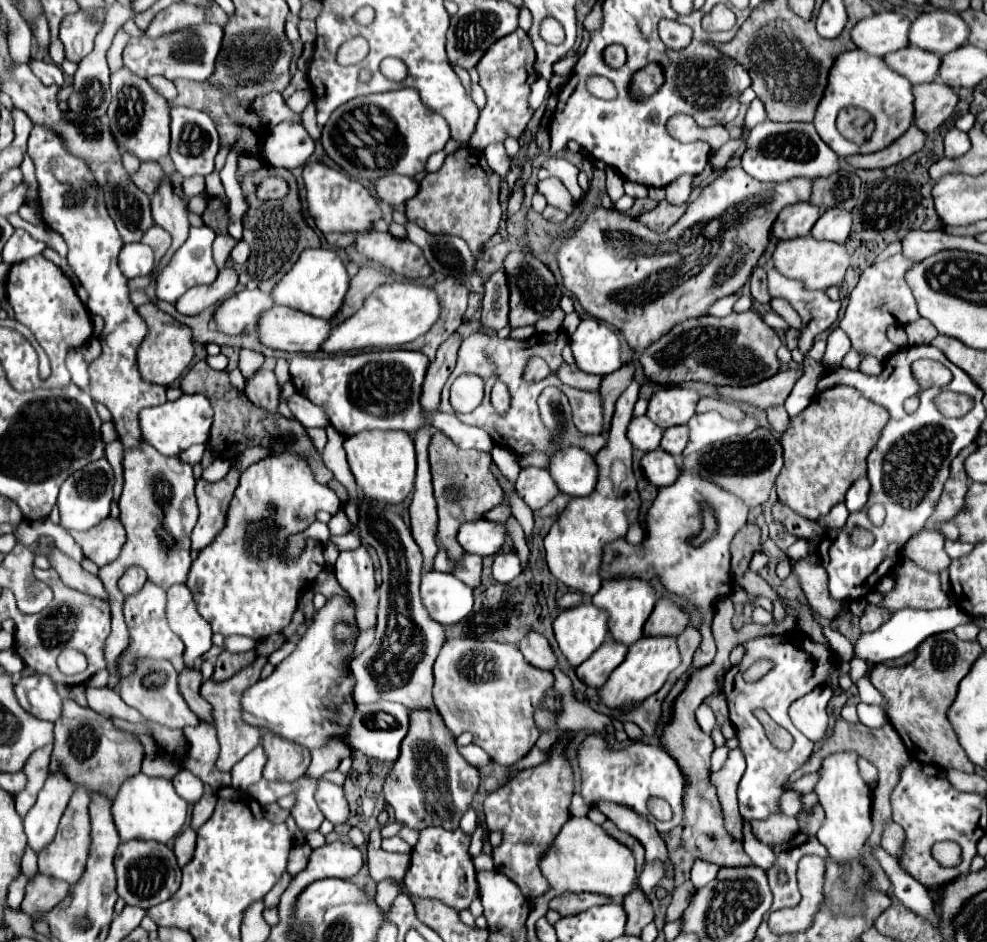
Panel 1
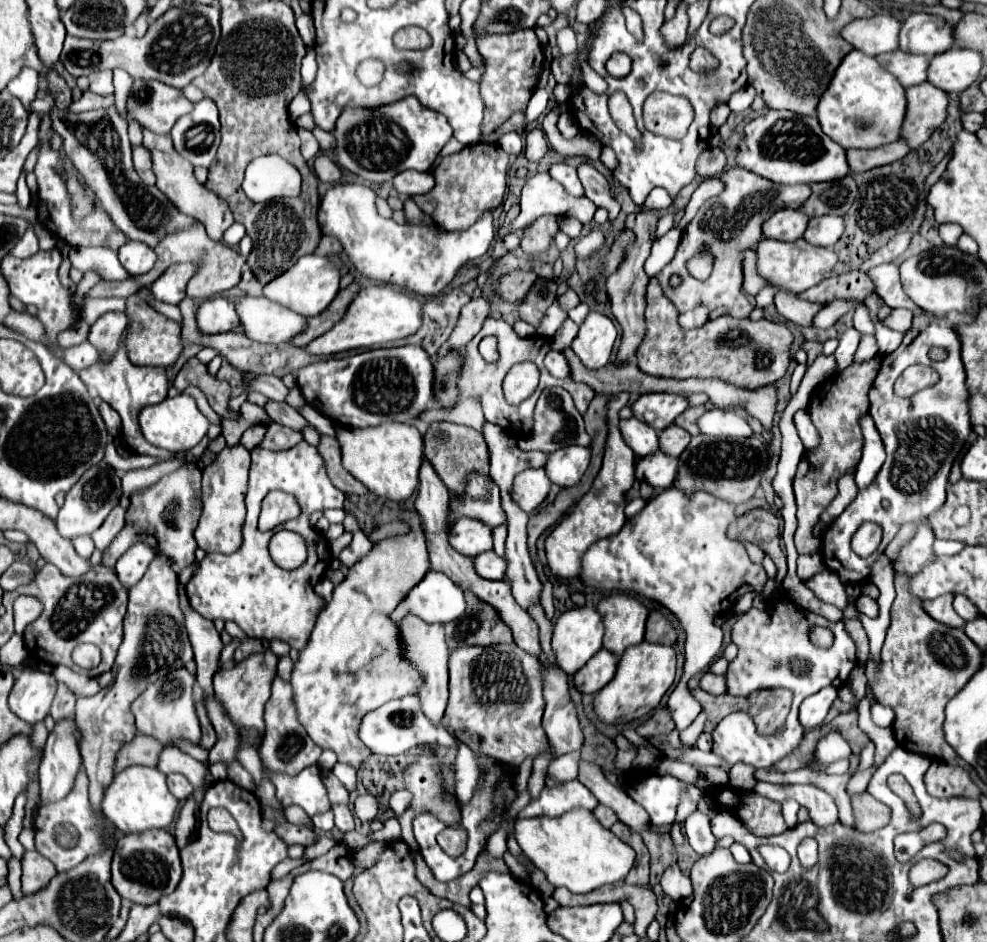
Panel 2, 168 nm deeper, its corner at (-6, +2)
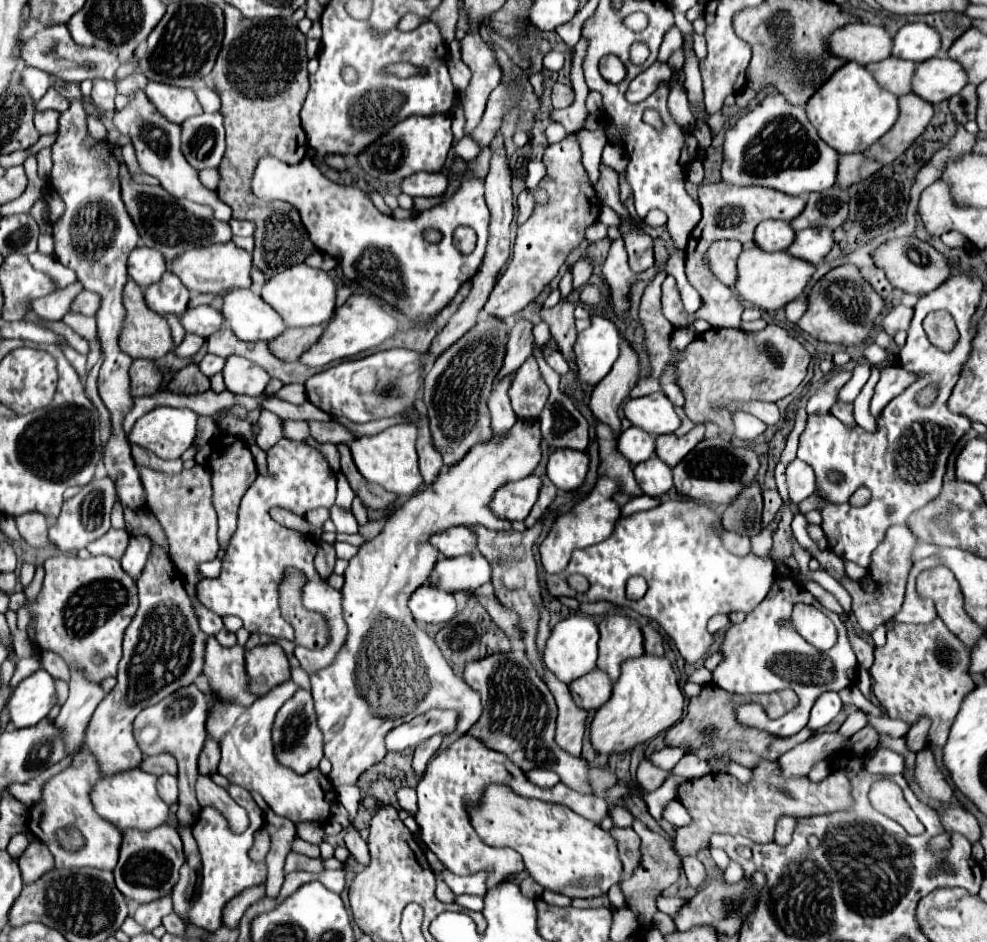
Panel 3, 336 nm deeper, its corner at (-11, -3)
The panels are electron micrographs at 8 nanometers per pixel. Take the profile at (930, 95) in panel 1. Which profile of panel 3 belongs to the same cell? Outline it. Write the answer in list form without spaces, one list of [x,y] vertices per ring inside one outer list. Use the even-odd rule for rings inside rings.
[[[905,94],[899,98],[899,118],[895,126],[879,140],[871,150],[863,150],[865,158],[875,158],[881,164],[889,164],[899,158],[911,142],[923,134],[933,116],[933,106],[923,102],[915,94]]]

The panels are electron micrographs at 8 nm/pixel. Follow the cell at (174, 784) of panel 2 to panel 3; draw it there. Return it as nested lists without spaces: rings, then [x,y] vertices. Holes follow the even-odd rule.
[[[171,774],[159,776],[159,780],[157,780],[157,790],[159,790],[159,796],[163,798],[163,802],[167,802],[169,806],[177,804],[179,788],[177,788],[177,778],[175,778],[175,776],[171,776]]]

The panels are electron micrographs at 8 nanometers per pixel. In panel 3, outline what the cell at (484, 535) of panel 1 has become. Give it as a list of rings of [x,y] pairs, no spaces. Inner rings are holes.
[[[455,526],[451,530],[445,530],[443,534],[433,534],[431,544],[441,550],[443,556],[455,558],[475,552],[475,534],[465,526]]]

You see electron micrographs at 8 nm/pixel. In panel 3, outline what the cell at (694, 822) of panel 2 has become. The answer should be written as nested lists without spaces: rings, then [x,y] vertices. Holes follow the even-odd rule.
[[[671,800],[671,802],[667,804],[663,816],[665,816],[665,820],[667,820],[669,824],[673,824],[673,826],[687,826],[687,824],[691,824],[691,816],[687,814],[687,810],[685,810],[677,800]]]

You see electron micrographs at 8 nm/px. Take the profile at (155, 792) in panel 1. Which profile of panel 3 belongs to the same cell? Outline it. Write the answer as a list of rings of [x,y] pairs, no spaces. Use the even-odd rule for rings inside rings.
[[[139,768],[121,770],[119,774],[103,776],[99,778],[99,782],[95,782],[91,790],[91,802],[95,812],[105,820],[109,820],[111,824],[115,824],[121,832],[125,832],[127,828],[151,830],[165,824],[169,816],[169,806],[159,798],[155,784],[157,784],[157,776],[145,770]]]

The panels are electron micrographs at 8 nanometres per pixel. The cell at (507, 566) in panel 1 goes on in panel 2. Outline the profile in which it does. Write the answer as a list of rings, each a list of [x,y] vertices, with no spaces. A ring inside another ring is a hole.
[[[480,553],[474,557],[474,563],[476,563],[476,571],[480,577],[486,577],[486,579],[504,579],[506,577],[508,563],[504,561],[504,557],[498,557],[494,553]]]

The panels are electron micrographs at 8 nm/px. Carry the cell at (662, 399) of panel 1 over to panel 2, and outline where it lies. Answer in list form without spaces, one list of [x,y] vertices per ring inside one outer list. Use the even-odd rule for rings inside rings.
[[[648,393],[632,403],[632,409],[636,419],[648,423],[656,431],[662,431],[688,409],[688,399],[672,393]]]

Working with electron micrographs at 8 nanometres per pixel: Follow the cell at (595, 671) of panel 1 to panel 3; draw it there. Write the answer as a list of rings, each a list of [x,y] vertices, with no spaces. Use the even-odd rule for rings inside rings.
[[[593,670],[569,684],[573,700],[583,710],[599,710],[611,696],[611,680],[601,670]]]

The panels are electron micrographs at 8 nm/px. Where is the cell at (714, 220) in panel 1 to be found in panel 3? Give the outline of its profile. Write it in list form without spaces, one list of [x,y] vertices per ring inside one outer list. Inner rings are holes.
[[[723,182],[701,184],[699,186],[699,204],[703,208],[703,218],[689,236],[689,244],[687,244],[687,250],[685,250],[685,272],[687,272],[687,280],[691,282],[691,286],[697,288],[697,292],[703,296],[703,306],[695,314],[687,314],[683,310],[675,280],[665,278],[665,282],[663,282],[663,314],[669,318],[669,322],[673,326],[683,326],[683,324],[689,324],[697,318],[703,318],[715,328],[739,328],[743,304],[707,268],[707,264],[705,264],[707,248],[717,240],[739,240],[741,244],[751,244],[753,232],[755,232],[759,222],[771,220],[771,218],[791,222],[795,216],[799,216],[803,212],[805,202],[807,202],[805,196],[789,196],[789,194],[783,194],[783,192],[777,192],[777,190],[771,190],[771,188],[761,188],[761,186],[737,188],[737,186],[727,186]]]

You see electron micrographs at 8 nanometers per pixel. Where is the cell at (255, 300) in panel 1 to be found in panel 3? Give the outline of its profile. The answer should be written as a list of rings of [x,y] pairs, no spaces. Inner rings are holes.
[[[197,306],[197,308],[189,308],[183,316],[179,316],[179,320],[187,334],[209,338],[223,324],[223,314],[211,306]]]

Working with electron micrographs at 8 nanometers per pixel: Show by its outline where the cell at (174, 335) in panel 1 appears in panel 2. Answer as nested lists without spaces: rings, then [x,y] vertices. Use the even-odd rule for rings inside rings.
[[[130,295],[128,307],[126,307],[126,315],[132,321],[130,329],[128,329],[130,333],[126,337],[126,347],[128,347],[130,361],[134,365],[142,365],[142,367],[162,367],[162,369],[172,367],[178,361],[180,353],[184,351],[182,335],[180,335],[182,325],[178,321],[172,321],[172,319],[160,315],[158,311],[154,311],[138,295]]]

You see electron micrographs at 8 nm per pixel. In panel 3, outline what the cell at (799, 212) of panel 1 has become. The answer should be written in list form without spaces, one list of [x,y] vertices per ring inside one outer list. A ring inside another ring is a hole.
[[[765,220],[755,230],[755,246],[767,252],[787,250],[795,238],[795,232],[787,222],[781,220]]]

